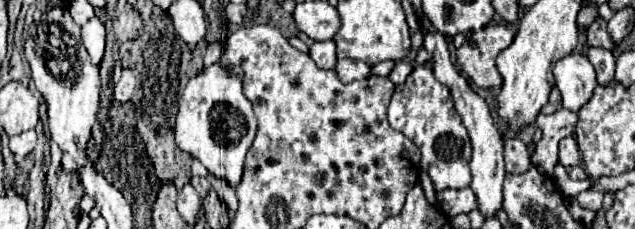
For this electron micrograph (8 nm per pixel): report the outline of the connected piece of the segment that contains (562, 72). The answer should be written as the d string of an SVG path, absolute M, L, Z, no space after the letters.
M569 54L561 58L555 64L553 74L555 84L563 94L563 108L577 112L593 96L597 78L591 62L583 54Z

